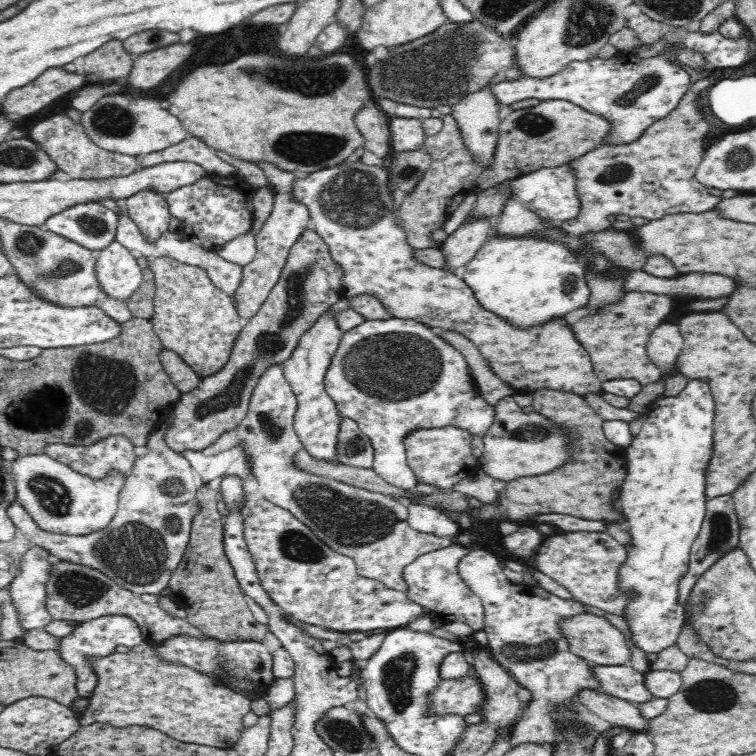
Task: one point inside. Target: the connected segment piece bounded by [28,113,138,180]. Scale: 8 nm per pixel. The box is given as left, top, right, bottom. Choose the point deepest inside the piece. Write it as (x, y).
(66, 143)

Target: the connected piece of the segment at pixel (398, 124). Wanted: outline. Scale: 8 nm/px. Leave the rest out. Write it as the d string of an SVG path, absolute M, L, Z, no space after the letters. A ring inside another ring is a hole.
M389 116L391 133L391 148L394 153L424 150L427 135L423 130L423 120L419 118L404 118Z

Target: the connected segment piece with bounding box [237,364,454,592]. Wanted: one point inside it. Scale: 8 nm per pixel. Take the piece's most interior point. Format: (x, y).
(372, 529)

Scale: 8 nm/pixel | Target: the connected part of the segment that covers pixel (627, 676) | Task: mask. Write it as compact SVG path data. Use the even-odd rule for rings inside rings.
M630 664L622 666L590 666L604 693L632 703L650 702L654 695L646 689L645 674L636 671Z

